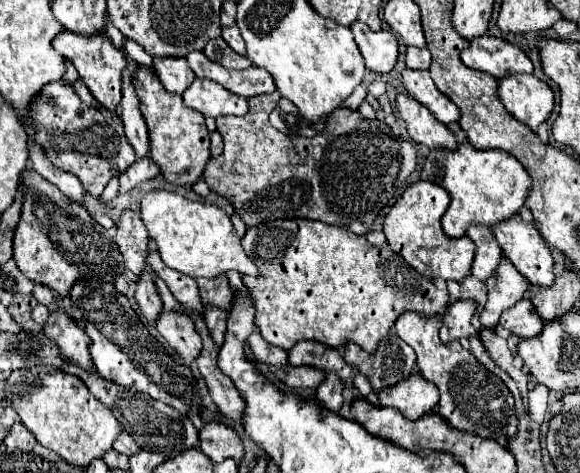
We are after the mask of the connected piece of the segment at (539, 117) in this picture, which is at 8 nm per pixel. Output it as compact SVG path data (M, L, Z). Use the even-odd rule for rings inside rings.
M508 75L498 81L498 95L504 107L530 129L546 121L554 109L550 85L534 75Z

